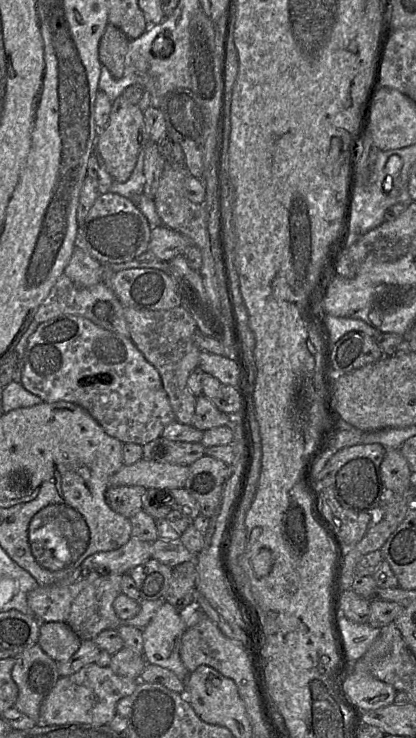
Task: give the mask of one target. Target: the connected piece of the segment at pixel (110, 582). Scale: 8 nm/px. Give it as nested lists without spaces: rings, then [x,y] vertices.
[[[123,574],[99,577],[74,599],[66,624],[81,639],[94,639],[106,629],[118,629],[122,620],[114,610],[114,600],[122,593]]]

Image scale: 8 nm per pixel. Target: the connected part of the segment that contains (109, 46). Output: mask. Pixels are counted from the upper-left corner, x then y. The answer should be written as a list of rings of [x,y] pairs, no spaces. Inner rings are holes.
[[[107,25],[99,43],[99,61],[114,78],[123,76],[128,43],[128,37],[119,28]]]

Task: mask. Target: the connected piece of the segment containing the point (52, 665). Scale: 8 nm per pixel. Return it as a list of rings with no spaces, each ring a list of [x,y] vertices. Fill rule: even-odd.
[[[36,643],[15,657],[11,677],[18,688],[13,707],[38,721],[42,701],[60,678],[57,662]]]

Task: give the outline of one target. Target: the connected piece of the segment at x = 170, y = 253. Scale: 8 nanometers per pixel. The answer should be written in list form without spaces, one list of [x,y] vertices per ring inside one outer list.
[[[164,225],[151,230],[148,251],[157,258],[169,261],[178,255],[183,255],[192,241],[185,235]]]

